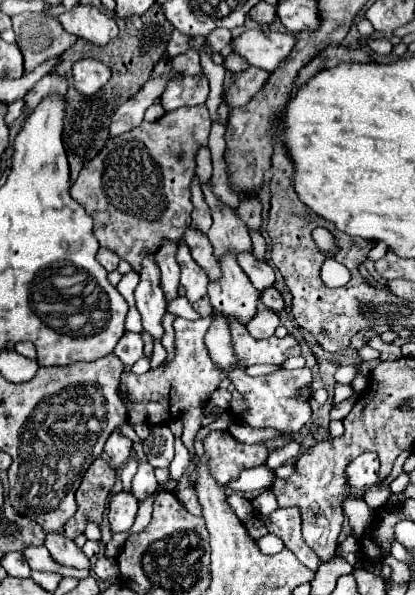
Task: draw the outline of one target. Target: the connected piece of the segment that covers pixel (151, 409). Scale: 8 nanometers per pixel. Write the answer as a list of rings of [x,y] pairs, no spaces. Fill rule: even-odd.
[[[176,318],[174,320],[174,330],[176,330],[176,356],[174,356],[174,360],[166,366],[156,368],[154,372],[146,372],[144,376],[136,376],[132,372],[122,374],[122,388],[126,388],[132,396],[132,404],[126,404],[128,422],[132,426],[138,422],[170,424],[172,420],[182,418],[182,412],[188,406],[202,408],[208,402],[210,392],[214,392],[226,376],[222,370],[218,370],[212,364],[208,350],[204,346],[204,334],[210,324],[212,324],[212,318],[202,318],[202,320]]]

